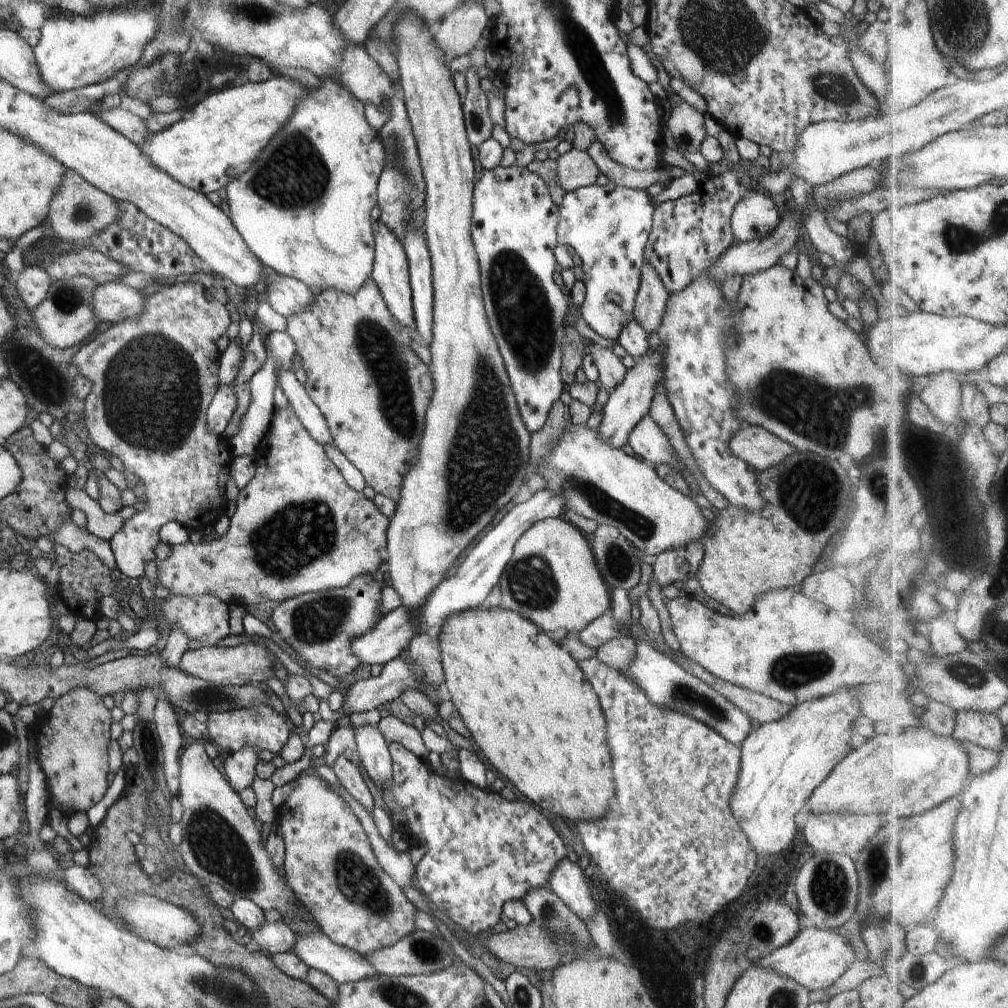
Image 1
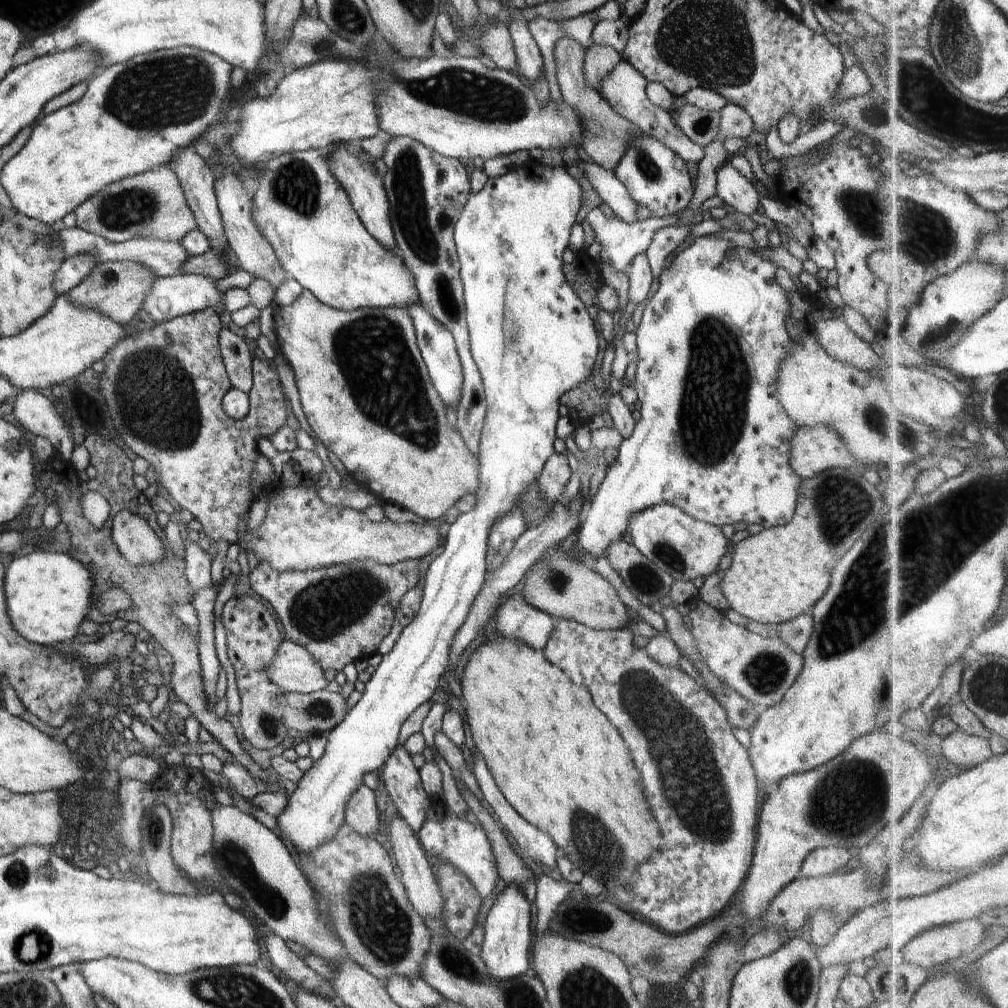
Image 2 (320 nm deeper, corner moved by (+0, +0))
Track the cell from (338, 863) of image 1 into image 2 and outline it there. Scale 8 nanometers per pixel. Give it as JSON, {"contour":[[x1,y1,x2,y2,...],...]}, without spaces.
{"contour":[[344,822,339,828,339,831,331,838,330,841,316,847,309,853,298,853,299,864,304,872,308,882,314,886,314,890,320,891,323,897,331,904,331,917,333,918,333,928,339,939,343,942,345,949,354,962,357,962,364,970,367,970,374,978,381,980,382,983,387,981,393,976,405,976,409,979,422,979,421,971,423,970,423,960,426,958,428,951,430,950,432,932,424,924,424,919,415,912,414,907,411,905,408,898,406,889,402,884,400,878,394,875,394,867,388,857,386,850,379,844,376,839,372,837,363,837,357,833,348,823]]}

